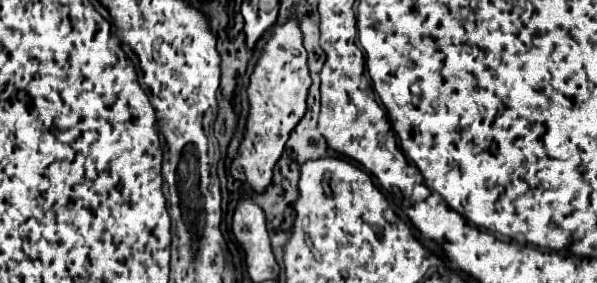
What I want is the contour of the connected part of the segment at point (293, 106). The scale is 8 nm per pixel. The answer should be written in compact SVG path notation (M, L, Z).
M287 17L283 25L275 25L271 37L267 39L263 53L249 77L249 117L245 123L243 141L233 157L231 175L233 179L245 183L255 193L263 193L273 179L273 167L279 161L283 147L289 139L293 127L305 115L305 101L311 87L311 77L307 69L307 51L303 47L303 33L295 17Z

